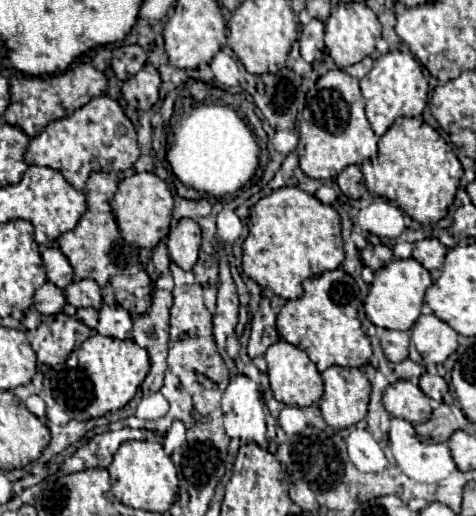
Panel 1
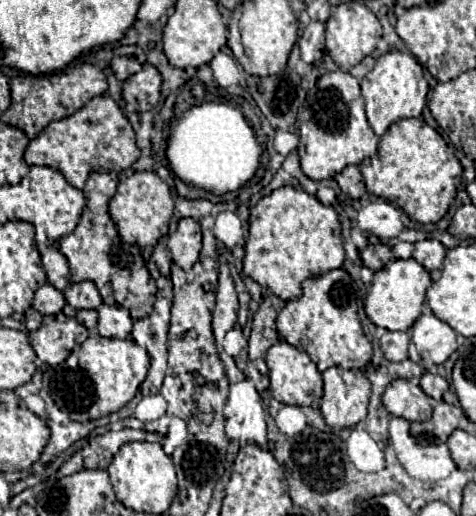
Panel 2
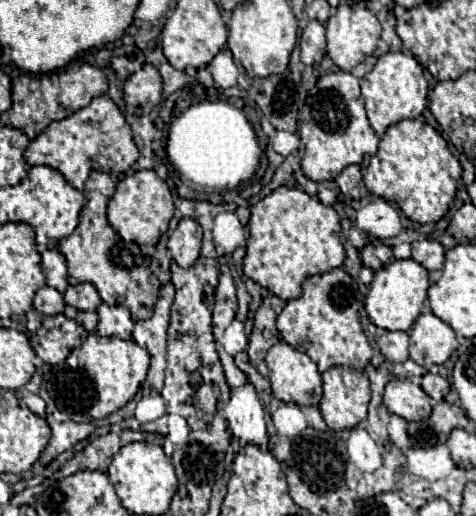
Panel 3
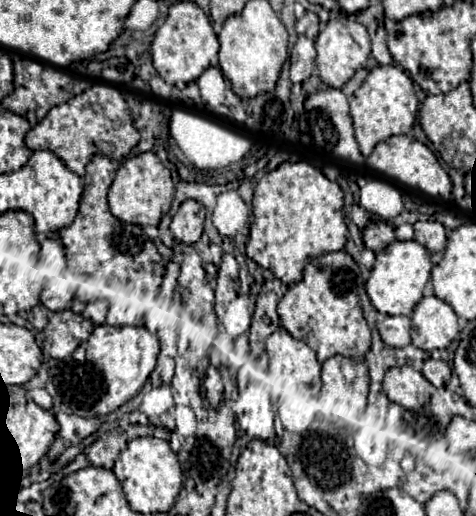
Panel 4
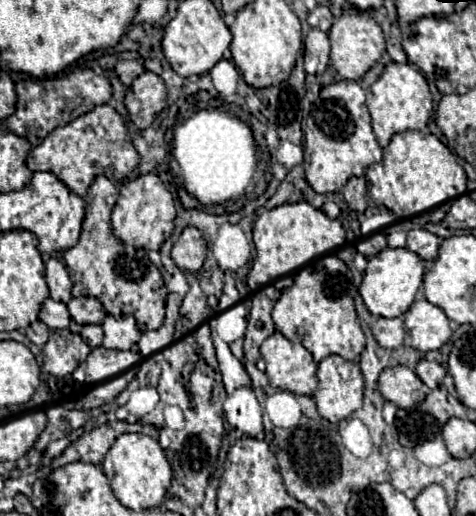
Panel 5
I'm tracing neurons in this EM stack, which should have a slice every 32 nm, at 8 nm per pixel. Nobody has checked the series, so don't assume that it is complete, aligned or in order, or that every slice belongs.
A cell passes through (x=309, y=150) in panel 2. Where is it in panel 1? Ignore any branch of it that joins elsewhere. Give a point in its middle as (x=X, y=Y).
(x=334, y=127)

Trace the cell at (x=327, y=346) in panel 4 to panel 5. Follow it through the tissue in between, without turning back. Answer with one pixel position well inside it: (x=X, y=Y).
(x=320, y=312)

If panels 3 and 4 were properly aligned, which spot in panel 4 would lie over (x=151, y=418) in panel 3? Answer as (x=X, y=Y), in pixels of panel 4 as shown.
(x=159, y=410)

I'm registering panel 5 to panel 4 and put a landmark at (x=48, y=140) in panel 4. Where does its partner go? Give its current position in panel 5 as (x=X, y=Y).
(x=49, y=160)

